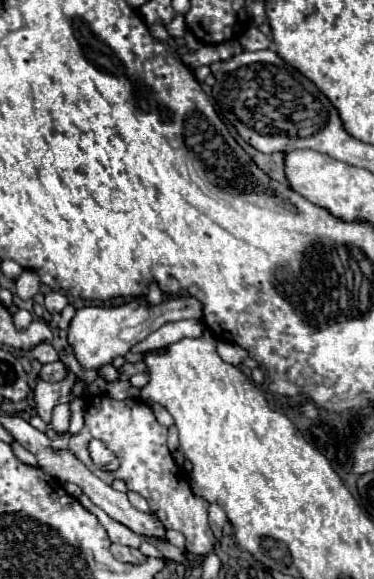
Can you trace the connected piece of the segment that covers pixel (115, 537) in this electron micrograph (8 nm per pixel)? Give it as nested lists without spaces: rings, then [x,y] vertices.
[[[80,496],[78,500],[80,500],[80,504],[82,504],[86,510],[90,510],[90,512],[100,520],[100,524],[102,524],[102,526],[106,528],[106,532],[108,532],[110,542],[124,544],[124,546],[130,546],[130,548],[138,548],[138,546],[142,544],[142,538],[140,538],[140,536],[136,536],[130,528],[126,528],[124,524],[116,522],[114,518],[110,518],[102,508],[96,508],[86,496]]]

